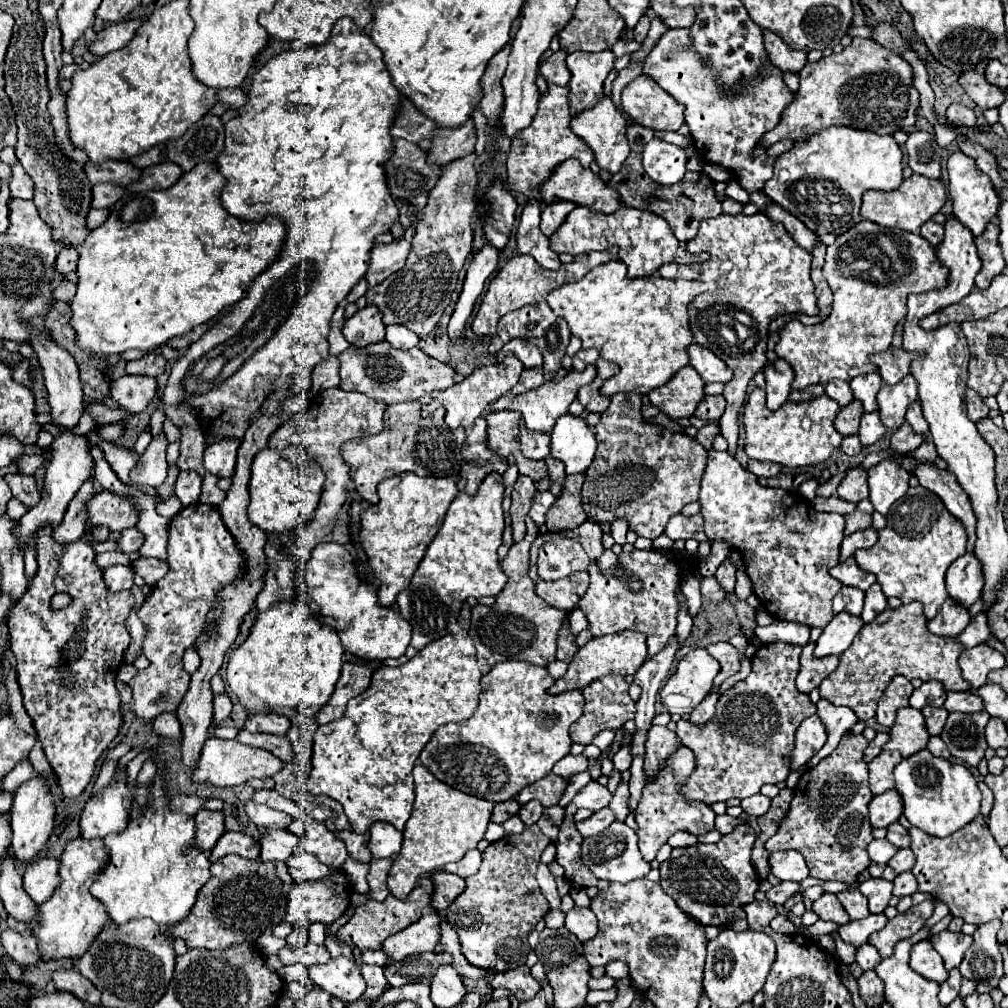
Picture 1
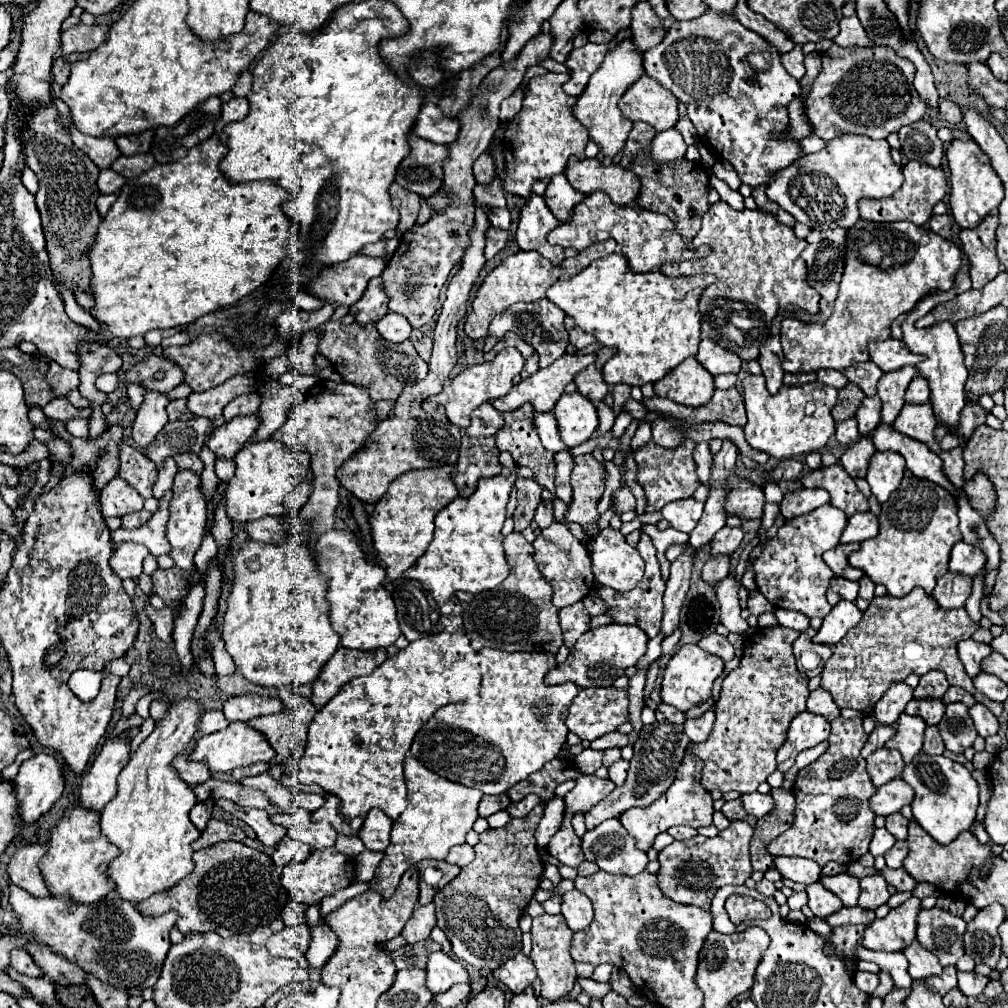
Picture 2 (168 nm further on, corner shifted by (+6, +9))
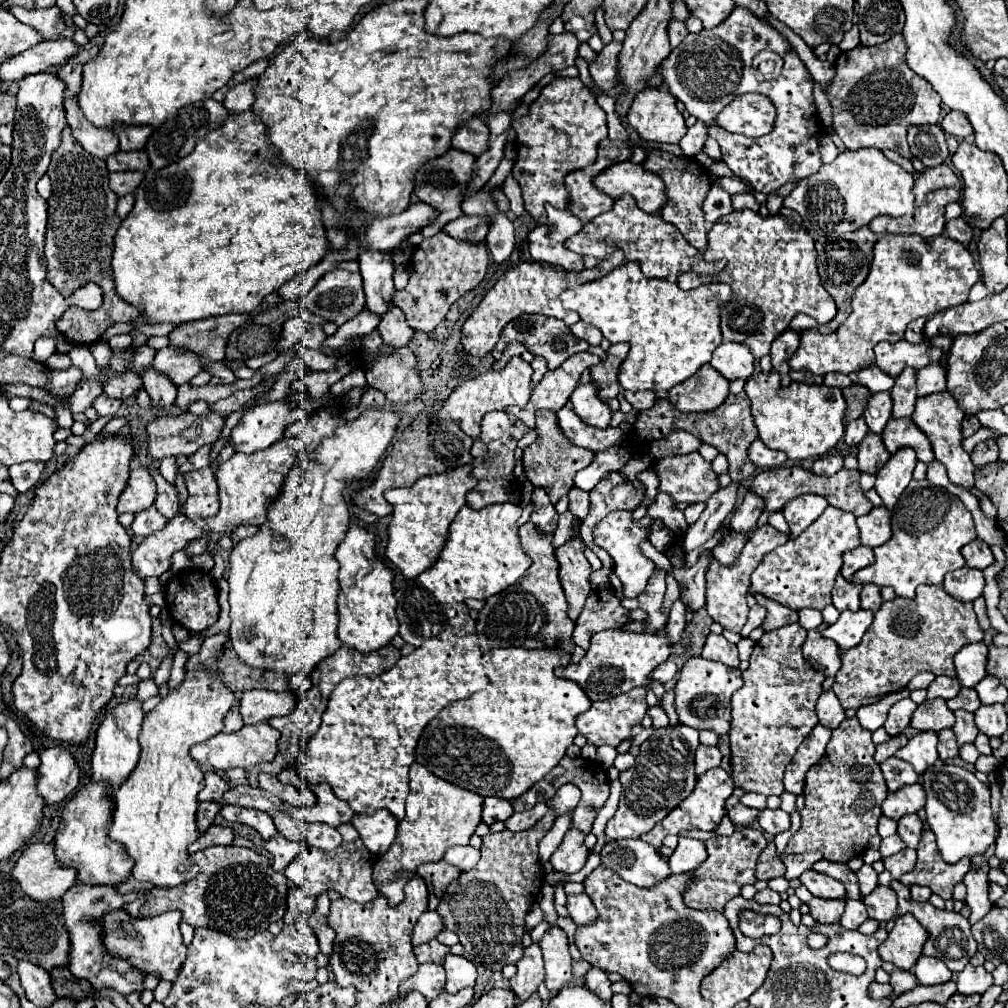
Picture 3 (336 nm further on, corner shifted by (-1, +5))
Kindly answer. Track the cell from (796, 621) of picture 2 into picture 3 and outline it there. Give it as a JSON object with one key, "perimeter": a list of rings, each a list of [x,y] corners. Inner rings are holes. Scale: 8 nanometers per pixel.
{"perimeter":[[[799,610],[799,624],[805,628],[805,630],[811,630],[811,628],[817,628],[819,624],[823,622],[821,618],[821,612],[819,610]]]}

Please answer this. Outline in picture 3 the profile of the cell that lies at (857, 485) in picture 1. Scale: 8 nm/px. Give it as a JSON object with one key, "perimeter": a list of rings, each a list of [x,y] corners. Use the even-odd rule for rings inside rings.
{"perimeter":[[[869,432],[861,444],[859,444],[859,452],[857,452],[857,460],[859,460],[859,472],[869,472],[869,474],[877,474],[883,464],[889,460],[889,450],[885,448],[883,440],[879,434]]]}

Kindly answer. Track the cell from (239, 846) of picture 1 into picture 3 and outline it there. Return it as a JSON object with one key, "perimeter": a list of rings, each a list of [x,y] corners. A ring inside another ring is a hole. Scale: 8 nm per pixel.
{"perimeter":[[[211,826],[207,828],[205,834],[201,834],[199,840],[195,840],[195,844],[191,844],[191,848],[187,850],[189,854],[193,852],[199,852],[199,850],[205,850],[209,846],[229,846],[233,840],[233,830],[231,828],[225,828],[225,826]]]}

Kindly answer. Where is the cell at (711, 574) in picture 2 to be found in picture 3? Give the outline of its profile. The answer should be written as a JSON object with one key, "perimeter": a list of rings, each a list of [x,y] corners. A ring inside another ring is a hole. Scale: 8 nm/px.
{"perimeter":[[[729,530],[727,536],[723,538],[723,542],[713,548],[713,556],[715,556],[721,564],[725,564],[725,566],[733,564],[733,562],[737,560],[737,556],[741,554],[747,538],[749,538],[747,532],[731,532],[731,530]]]}

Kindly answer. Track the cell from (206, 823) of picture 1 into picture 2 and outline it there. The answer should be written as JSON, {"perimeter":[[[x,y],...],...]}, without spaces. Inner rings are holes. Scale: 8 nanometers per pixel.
{"perimeter":[[[210,798],[210,800],[198,802],[198,804],[192,808],[192,812],[190,812],[190,820],[192,820],[192,824],[194,824],[200,832],[206,828],[206,824],[208,824],[208,820],[210,820],[210,816],[212,816],[212,806],[214,806],[214,800]]]}

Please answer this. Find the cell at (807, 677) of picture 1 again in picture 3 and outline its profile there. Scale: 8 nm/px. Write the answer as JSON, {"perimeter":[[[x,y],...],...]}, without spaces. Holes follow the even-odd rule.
{"perimeter":[[[821,628],[807,632],[807,642],[803,644],[805,660],[825,676],[835,676],[841,668],[839,648],[833,640],[821,636]]]}

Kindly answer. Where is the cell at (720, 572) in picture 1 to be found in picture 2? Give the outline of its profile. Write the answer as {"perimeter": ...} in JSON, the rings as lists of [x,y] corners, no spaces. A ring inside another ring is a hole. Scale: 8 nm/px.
{"perimeter":[[[724,526],[720,532],[716,532],[710,554],[712,556],[732,556],[740,546],[742,536],[744,536],[742,528],[726,528]]]}

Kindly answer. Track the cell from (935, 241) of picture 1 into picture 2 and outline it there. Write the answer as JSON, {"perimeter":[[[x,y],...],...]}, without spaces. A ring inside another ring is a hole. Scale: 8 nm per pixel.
{"perimeter":[[[932,214],[932,218],[928,220],[928,228],[932,232],[936,232],[938,236],[944,236],[944,238],[950,238],[950,218],[944,214],[944,216],[938,216],[938,214]]]}

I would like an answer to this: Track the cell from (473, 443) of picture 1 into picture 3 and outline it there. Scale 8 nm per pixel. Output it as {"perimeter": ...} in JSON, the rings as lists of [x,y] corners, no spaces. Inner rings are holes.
{"perimeter":[[[489,412],[483,418],[481,434],[479,438],[475,438],[473,448],[471,448],[473,476],[477,478],[477,486],[467,494],[467,506],[471,506],[473,510],[481,510],[483,506],[503,504],[507,500],[513,504],[521,502],[521,488],[519,488],[517,478],[513,476],[513,468],[515,468],[517,442],[527,432],[529,428],[509,412]]]}

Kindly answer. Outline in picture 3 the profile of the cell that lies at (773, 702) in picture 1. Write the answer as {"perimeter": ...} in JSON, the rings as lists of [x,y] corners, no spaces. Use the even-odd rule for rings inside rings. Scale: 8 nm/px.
{"perimeter":[[[789,624],[773,632],[765,632],[763,638],[755,644],[749,668],[743,672],[743,688],[731,696],[731,714],[733,714],[733,728],[731,728],[731,774],[735,786],[741,786],[745,792],[759,792],[765,796],[779,796],[783,792],[783,772],[791,758],[795,756],[803,738],[815,728],[817,714],[815,704],[823,692],[821,684],[825,680],[823,672],[815,672],[811,664],[801,654],[801,646],[805,640],[807,630],[799,624]]]}

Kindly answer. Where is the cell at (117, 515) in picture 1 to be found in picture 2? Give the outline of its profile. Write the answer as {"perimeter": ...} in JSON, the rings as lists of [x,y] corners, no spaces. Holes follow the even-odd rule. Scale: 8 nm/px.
{"perimeter":[[[114,476],[100,492],[100,512],[104,518],[108,516],[124,516],[130,512],[138,512],[144,508],[144,498],[120,476]]]}

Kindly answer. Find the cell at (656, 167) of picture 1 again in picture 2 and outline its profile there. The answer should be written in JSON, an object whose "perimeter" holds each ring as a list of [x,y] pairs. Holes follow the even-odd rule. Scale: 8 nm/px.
{"perimeter":[[[674,128],[658,132],[652,138],[652,144],[650,144],[652,160],[666,164],[666,162],[674,162],[674,160],[684,158],[684,154],[686,154],[686,144]]]}

